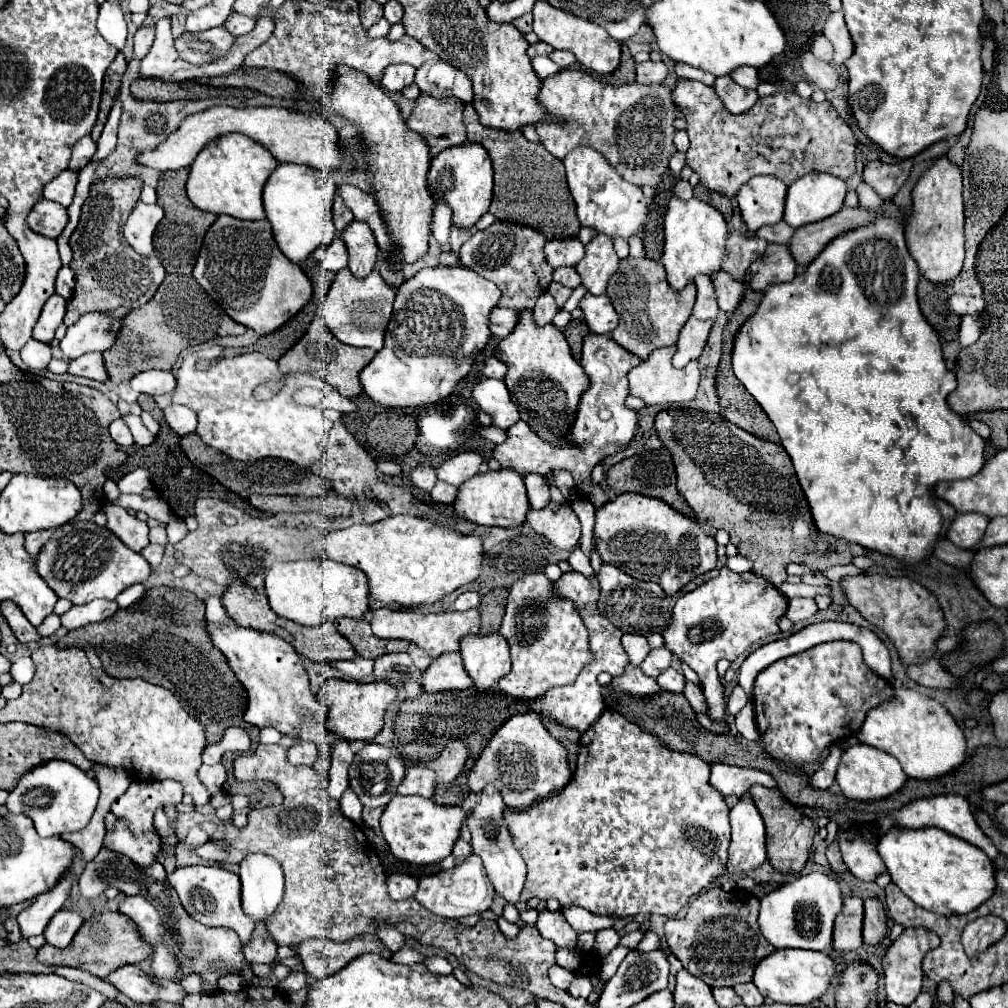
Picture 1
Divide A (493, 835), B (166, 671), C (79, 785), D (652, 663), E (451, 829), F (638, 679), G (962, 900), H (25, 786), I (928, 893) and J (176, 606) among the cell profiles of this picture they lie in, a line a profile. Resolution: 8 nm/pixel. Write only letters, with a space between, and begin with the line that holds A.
A
B J
C H
D
E
F
G I

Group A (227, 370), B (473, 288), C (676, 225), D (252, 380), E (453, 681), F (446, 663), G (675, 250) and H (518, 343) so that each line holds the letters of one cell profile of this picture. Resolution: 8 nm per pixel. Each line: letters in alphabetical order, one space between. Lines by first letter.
A D
B
C G
E F
H

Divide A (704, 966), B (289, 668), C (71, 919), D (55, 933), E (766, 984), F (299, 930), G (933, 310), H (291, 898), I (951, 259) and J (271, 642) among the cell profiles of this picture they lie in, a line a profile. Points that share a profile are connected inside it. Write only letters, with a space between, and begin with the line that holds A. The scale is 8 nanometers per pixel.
A
B J
C D
E
F H
G
I

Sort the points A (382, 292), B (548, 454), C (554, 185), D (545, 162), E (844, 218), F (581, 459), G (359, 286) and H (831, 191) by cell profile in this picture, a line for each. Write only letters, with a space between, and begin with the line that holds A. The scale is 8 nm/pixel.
A G
B F
C D
E
H

